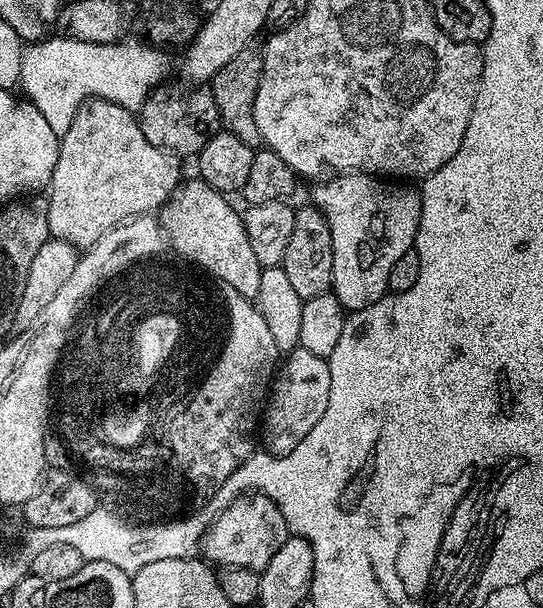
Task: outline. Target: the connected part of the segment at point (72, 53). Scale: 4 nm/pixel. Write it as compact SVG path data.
M45 38L39 42L32 42L27 45L25 51L22 52L22 74L20 75L19 87L25 88L27 99L34 102L34 107L38 110L38 114L42 114L46 118L46 122L52 124L52 129L58 134L63 134L68 128L70 122L74 122L74 118L78 114L78 110L86 103L87 100L97 98L99 100L109 100L118 106L129 110L139 110L142 105L148 101L148 95L152 93L153 88L161 83L160 80L168 72L168 60L163 56L161 49L155 43L147 42L143 44L140 40L128 40L129 38L121 38L115 44L99 44L98 42L78 42L77 40L69 40L67 38Z

